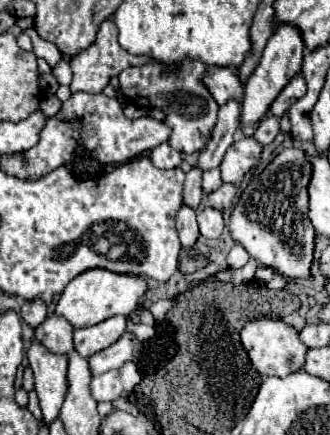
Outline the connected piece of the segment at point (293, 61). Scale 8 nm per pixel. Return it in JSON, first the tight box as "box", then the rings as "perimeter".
{"box":[240,23,304,135],"perimeter":[[[278,23],[274,27],[272,37],[268,39],[262,57],[254,69],[254,73],[248,77],[246,81],[246,95],[244,95],[244,103],[242,103],[242,119],[240,119],[240,129],[244,135],[252,135],[256,129],[256,123],[264,117],[264,113],[268,111],[270,103],[278,97],[278,93],[282,91],[282,87],[286,87],[286,83],[298,73],[298,67],[302,63],[302,55],[304,55],[304,39],[300,35],[300,29],[296,25],[290,23]]]}

